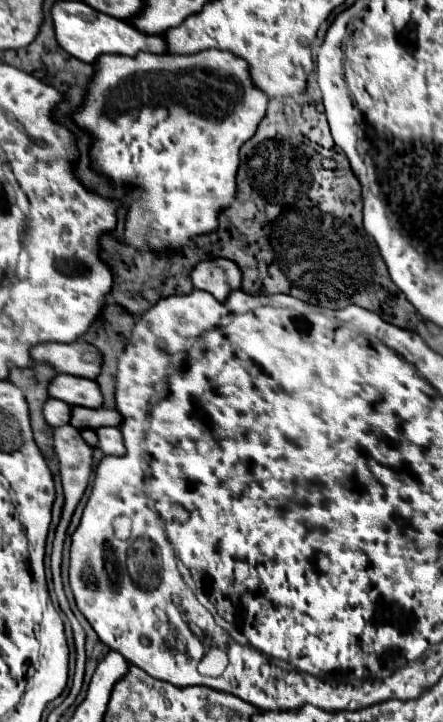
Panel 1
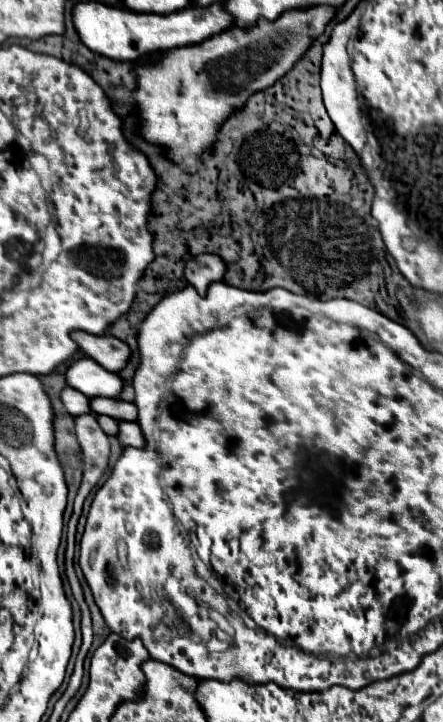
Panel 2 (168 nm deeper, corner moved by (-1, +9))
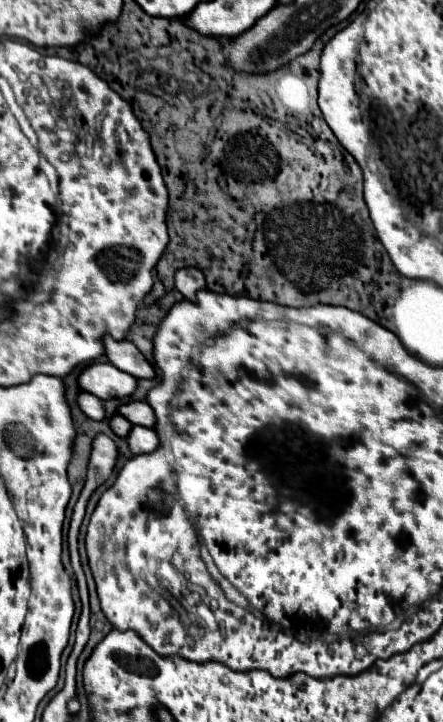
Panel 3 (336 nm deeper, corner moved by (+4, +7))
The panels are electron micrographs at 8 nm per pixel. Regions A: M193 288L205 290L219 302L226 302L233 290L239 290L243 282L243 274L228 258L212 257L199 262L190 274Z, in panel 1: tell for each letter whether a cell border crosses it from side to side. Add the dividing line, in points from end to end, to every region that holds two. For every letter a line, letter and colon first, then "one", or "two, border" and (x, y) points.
A: one

